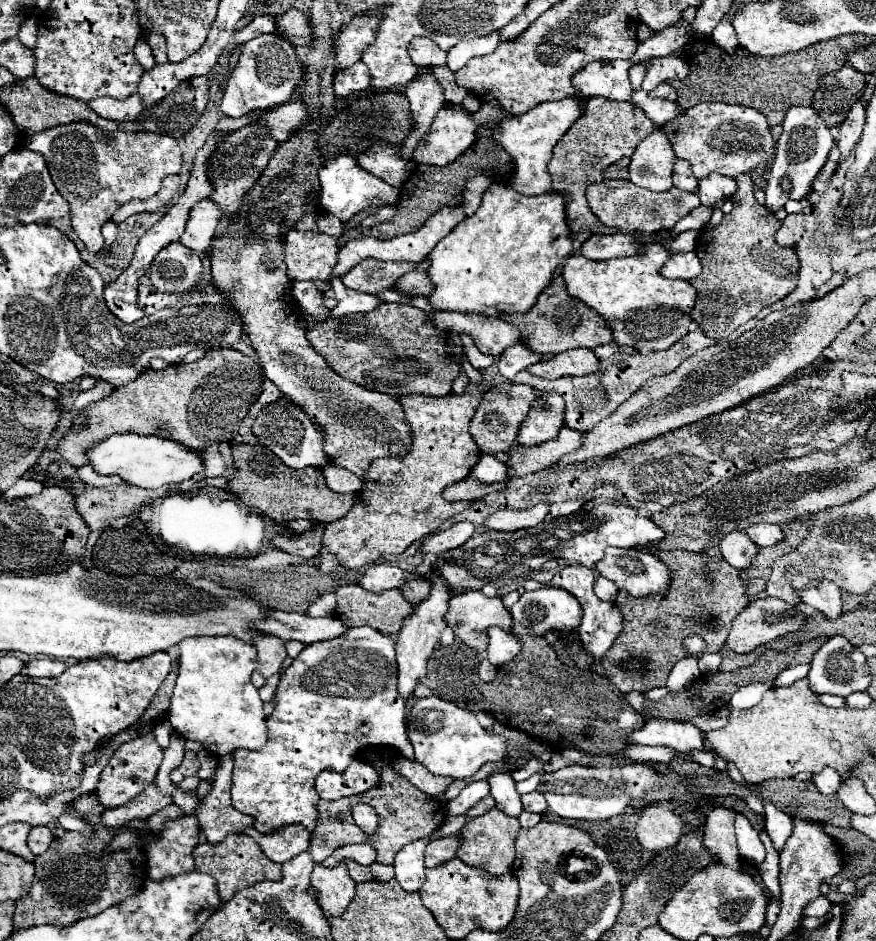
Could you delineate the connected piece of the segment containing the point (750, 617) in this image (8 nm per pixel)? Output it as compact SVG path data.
M764 597L764 599L752 599L748 603L748 607L744 607L734 619L732 619L732 627L726 639L726 645L734 651L734 653L748 653L760 645L766 645L778 637L784 637L786 633L798 631L802 629L806 623L806 613L800 611L800 607L792 607L782 599L774 599L774 597Z

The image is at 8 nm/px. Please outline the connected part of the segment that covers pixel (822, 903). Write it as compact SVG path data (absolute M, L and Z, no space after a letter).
M820 895L816 901L812 901L812 903L808 903L806 907L804 907L804 917L808 917L808 915L816 915L816 917L820 917L820 915L824 915L828 909L830 909L830 901L824 897L824 895Z

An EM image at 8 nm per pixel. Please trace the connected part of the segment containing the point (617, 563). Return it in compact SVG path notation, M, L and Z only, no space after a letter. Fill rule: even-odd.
M608 547L604 557L596 561L596 571L614 581L618 589L626 589L632 597L646 597L646 595L656 595L668 591L668 567L658 561L650 553L642 553L638 549L620 549L620 547Z

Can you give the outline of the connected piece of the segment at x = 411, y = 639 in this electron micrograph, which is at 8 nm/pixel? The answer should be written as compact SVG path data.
M440 573L432 575L430 577L432 581L432 589L430 589L430 595L420 601L416 607L414 607L414 613L410 617L404 619L404 625L398 633L398 639L396 639L396 661L398 661L398 691L404 699L408 699L414 691L414 685L418 683L420 677L426 675L426 661L428 657L432 655L432 651L438 647L438 639L440 639L440 633L446 629L446 623L444 623L444 613L448 611L448 603L452 599L452 591L448 587L448 583L440 577Z

